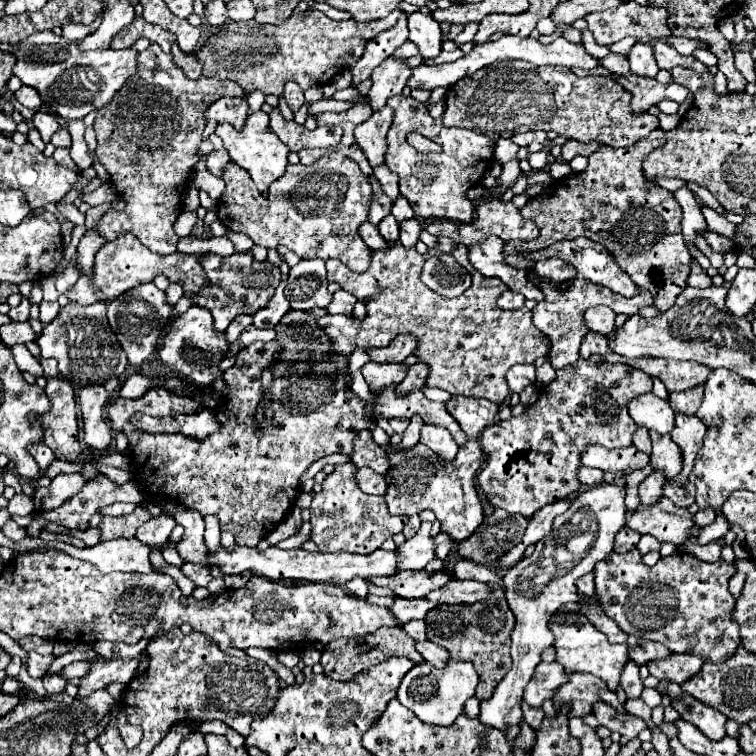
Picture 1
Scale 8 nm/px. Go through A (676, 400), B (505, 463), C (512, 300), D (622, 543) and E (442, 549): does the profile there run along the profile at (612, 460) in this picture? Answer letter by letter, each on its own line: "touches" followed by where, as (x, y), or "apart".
A: apart
B: touches (601, 446)
C: apart
D: apart
E: apart

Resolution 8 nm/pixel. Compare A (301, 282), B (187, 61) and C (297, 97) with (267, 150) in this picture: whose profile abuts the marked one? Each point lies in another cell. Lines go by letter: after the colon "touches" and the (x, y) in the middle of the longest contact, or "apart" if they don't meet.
A: apart
B: apart
C: apart

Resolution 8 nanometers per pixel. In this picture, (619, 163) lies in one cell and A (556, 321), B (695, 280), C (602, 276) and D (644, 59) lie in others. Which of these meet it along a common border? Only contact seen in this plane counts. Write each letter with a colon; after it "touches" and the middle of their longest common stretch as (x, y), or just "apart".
A: touches (649, 293)
B: touches (689, 272)
C: touches (593, 241)
D: apart

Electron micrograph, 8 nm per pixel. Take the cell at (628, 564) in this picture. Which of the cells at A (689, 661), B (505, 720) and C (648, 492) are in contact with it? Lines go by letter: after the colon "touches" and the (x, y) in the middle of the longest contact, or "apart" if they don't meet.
A: touches (689, 653)
B: touches (601, 559)
C: apart

